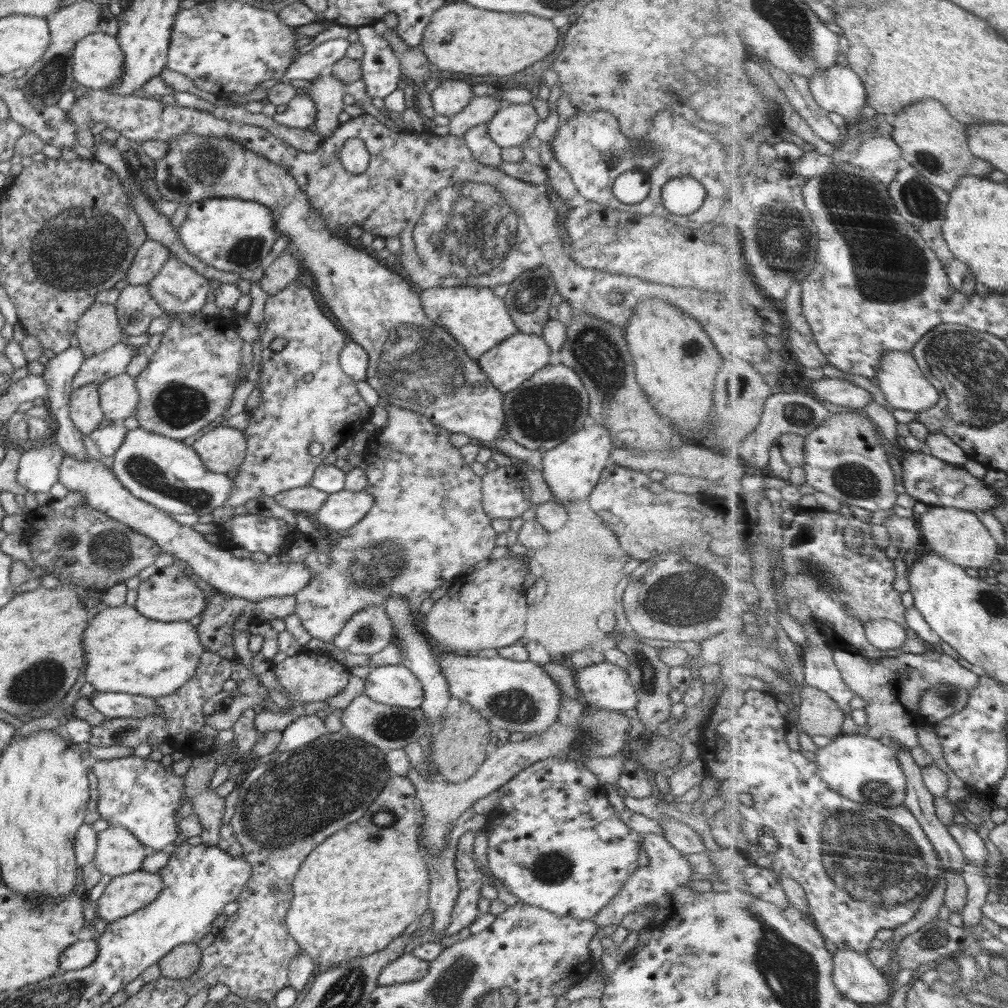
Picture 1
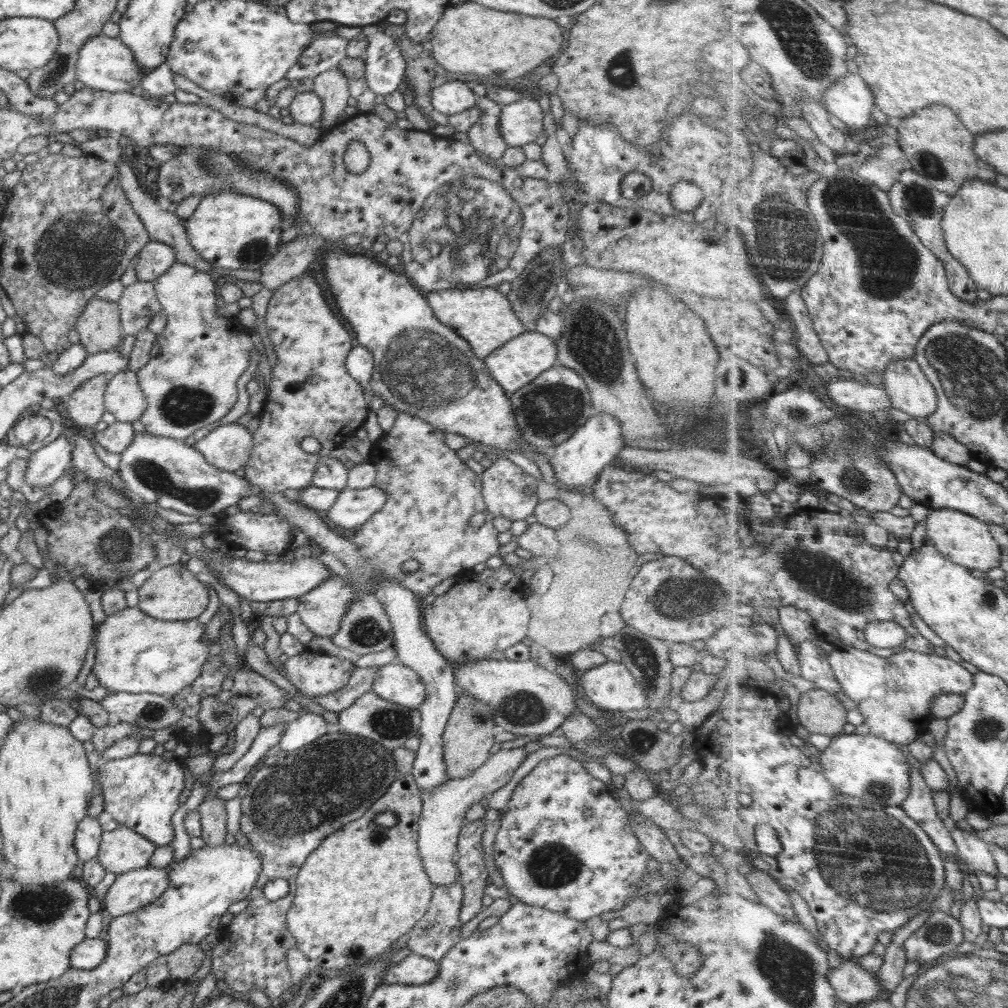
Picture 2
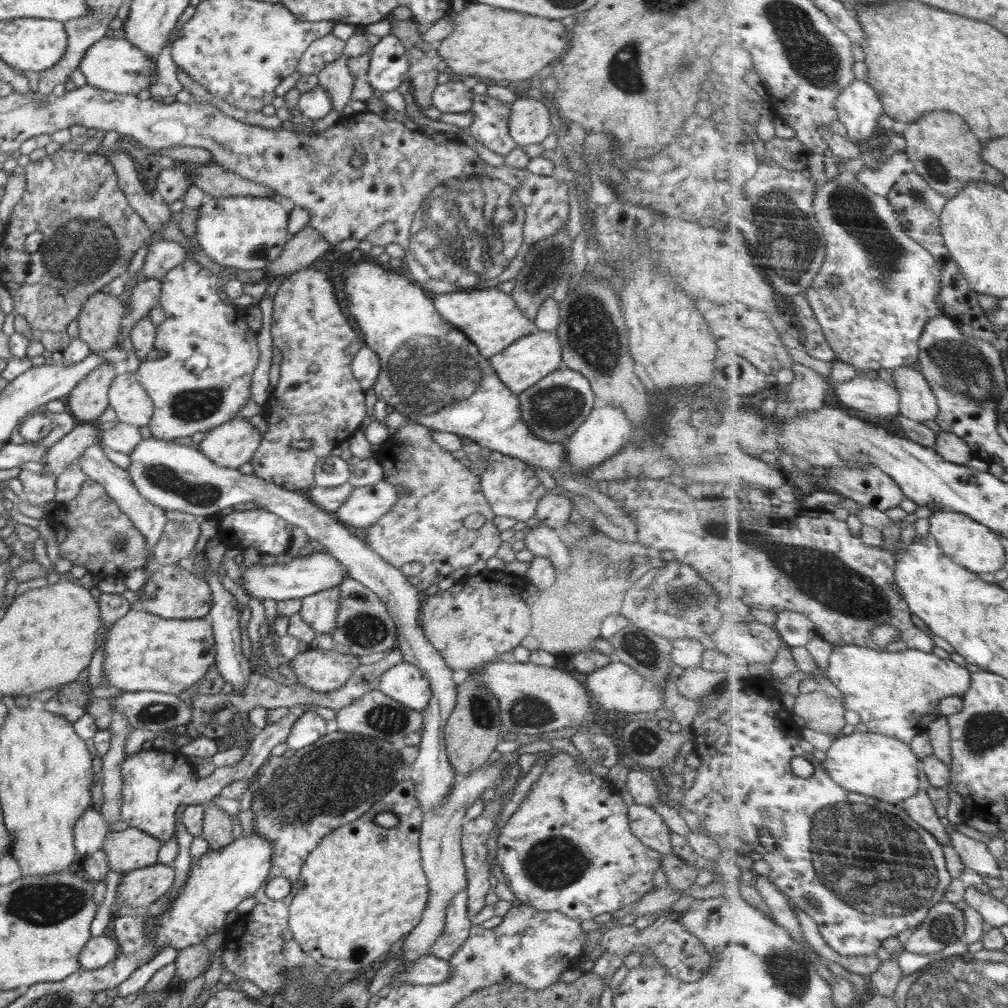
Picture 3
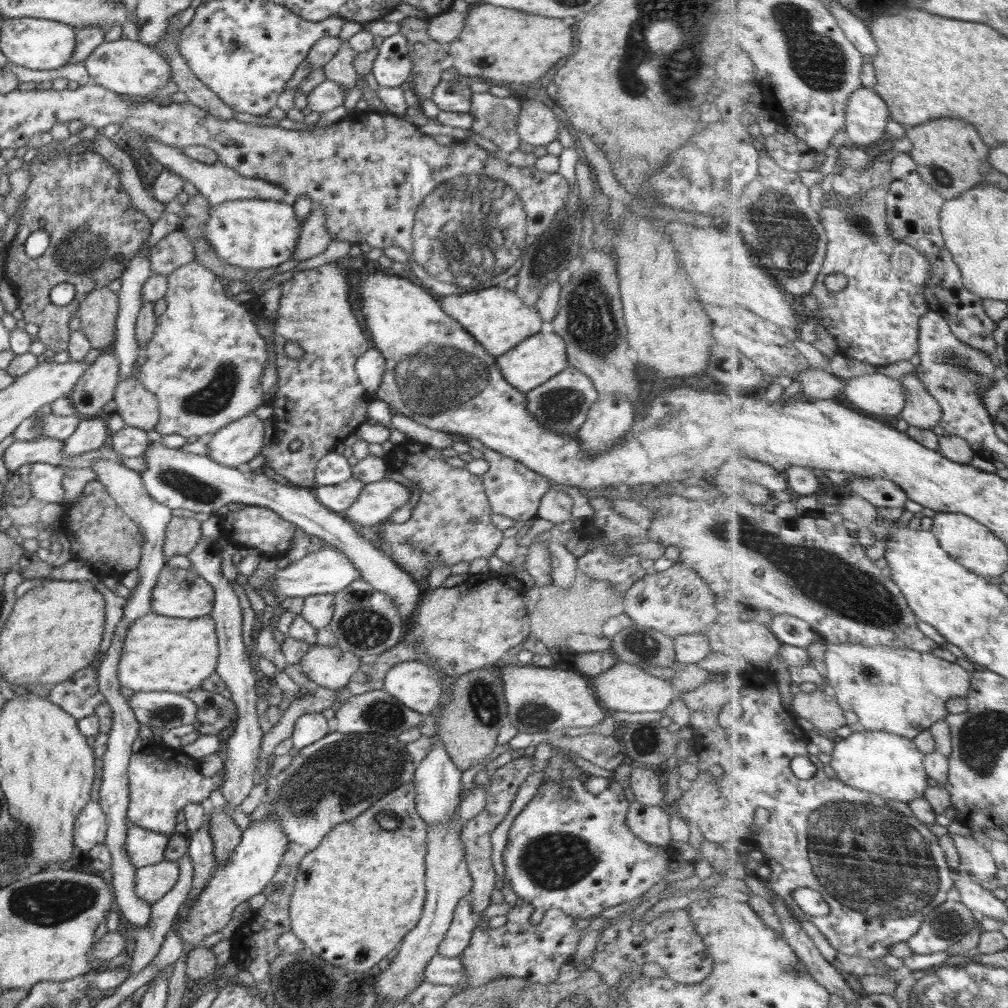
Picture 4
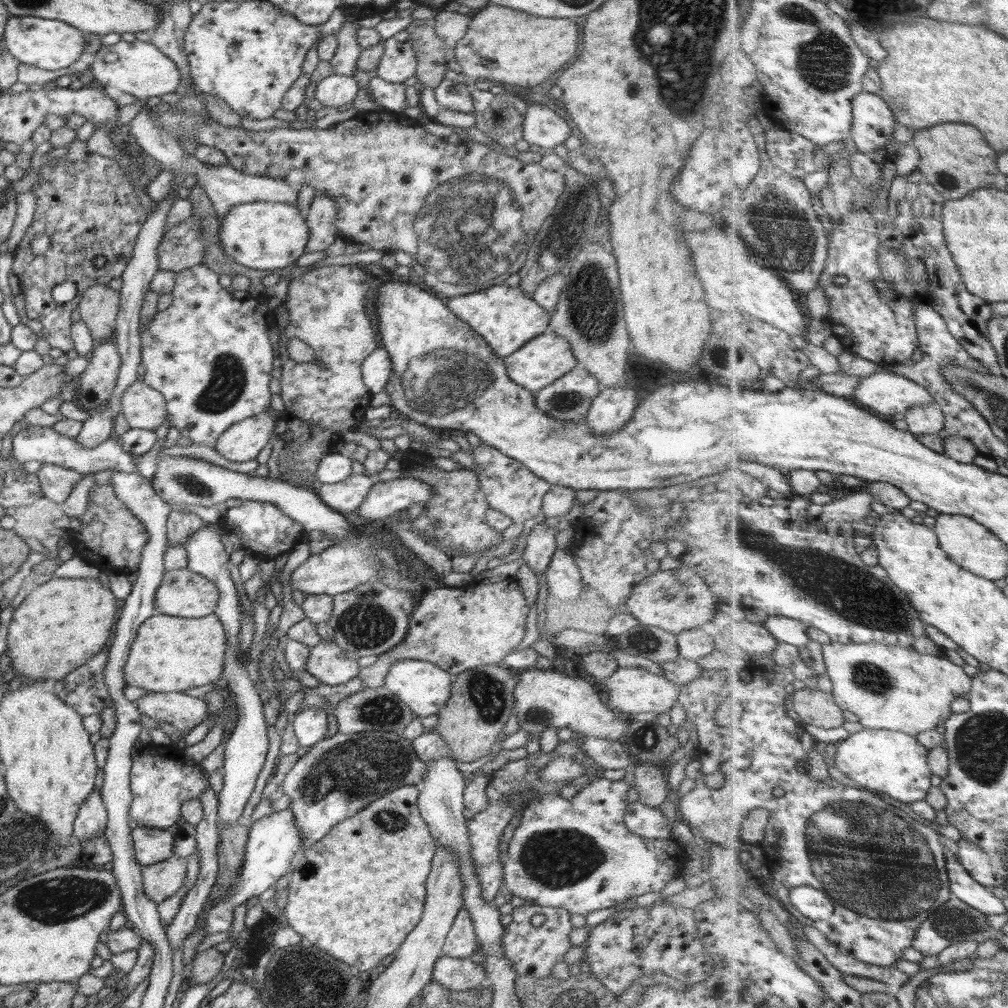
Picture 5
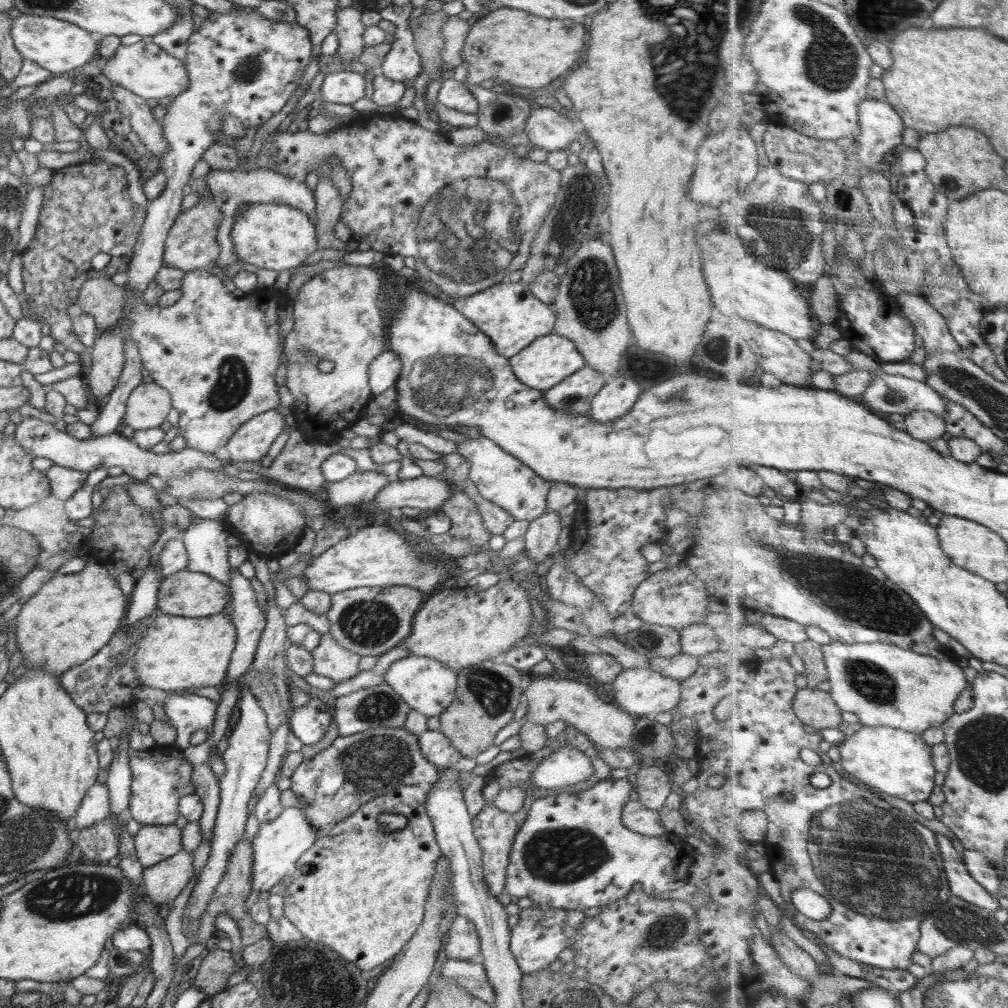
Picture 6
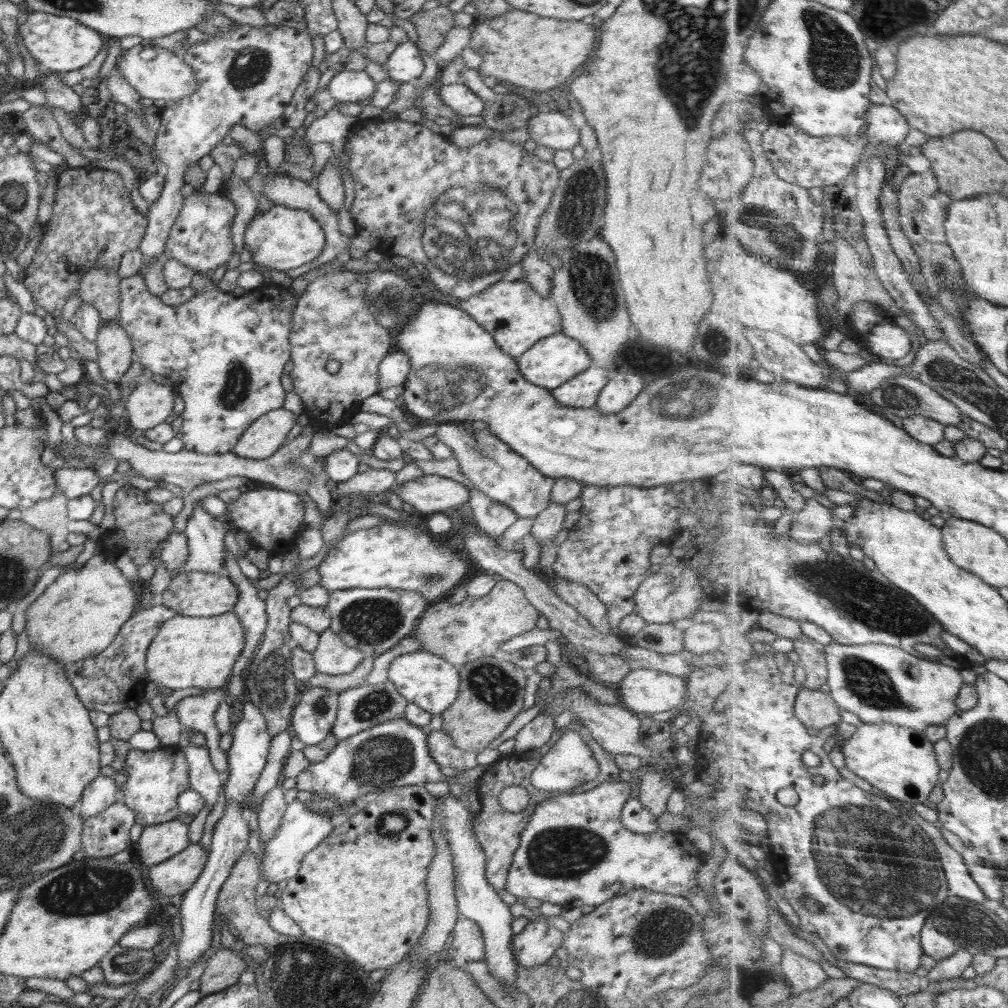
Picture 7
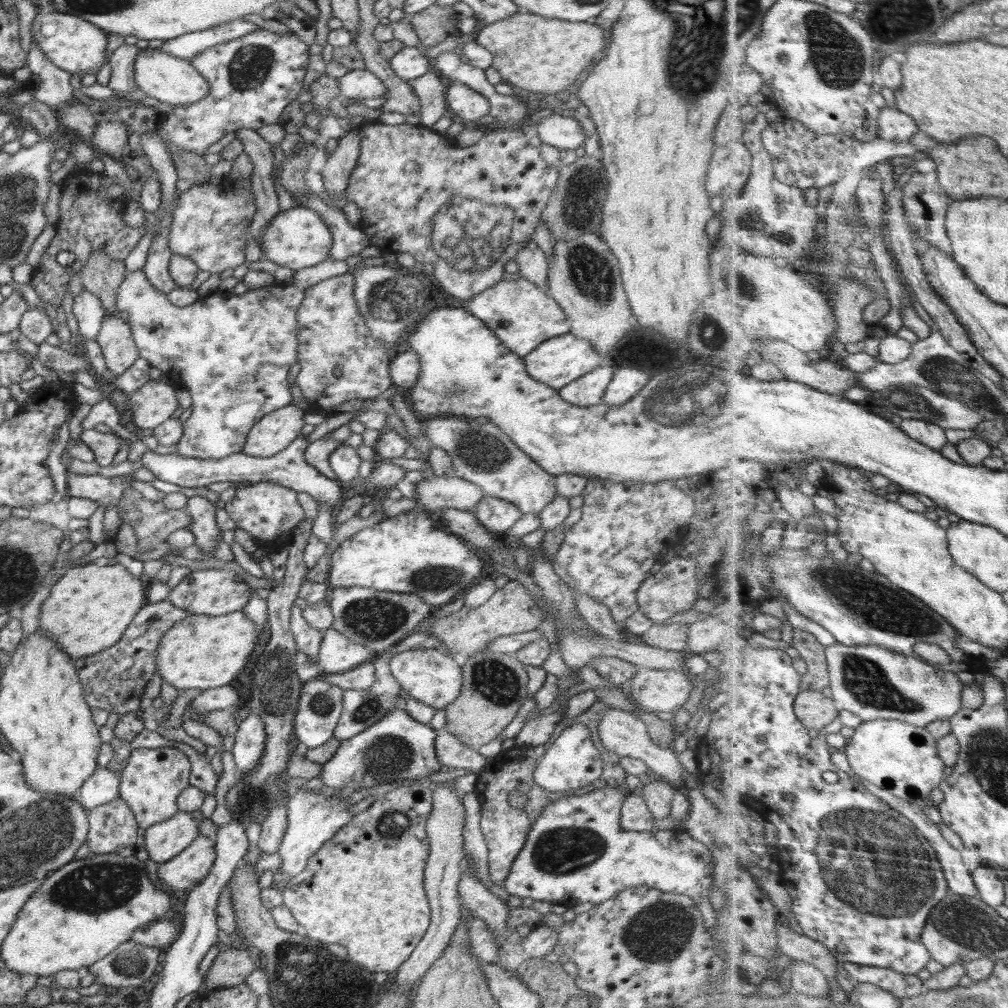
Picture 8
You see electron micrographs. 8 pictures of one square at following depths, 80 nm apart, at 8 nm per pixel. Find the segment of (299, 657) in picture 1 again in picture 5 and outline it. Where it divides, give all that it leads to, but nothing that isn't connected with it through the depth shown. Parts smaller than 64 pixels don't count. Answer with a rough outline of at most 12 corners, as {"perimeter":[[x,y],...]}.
{"perimeter":[[333,639],[309,648],[305,668],[322,685],[336,686],[361,669]]}

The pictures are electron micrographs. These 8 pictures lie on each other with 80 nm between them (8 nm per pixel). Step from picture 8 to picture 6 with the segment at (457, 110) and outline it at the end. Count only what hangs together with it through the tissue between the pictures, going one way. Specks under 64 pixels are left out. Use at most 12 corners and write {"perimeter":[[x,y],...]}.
{"perimeter":[[445,79],[437,94],[440,104],[476,114],[479,102],[468,84]]}

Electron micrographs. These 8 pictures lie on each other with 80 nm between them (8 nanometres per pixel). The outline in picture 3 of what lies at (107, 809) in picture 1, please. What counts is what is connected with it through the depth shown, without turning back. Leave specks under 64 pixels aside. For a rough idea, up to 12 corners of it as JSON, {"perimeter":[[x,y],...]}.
{"perimeter":[[310,705],[257,730],[234,766],[194,778],[188,757],[140,750],[122,760],[121,820],[162,844],[180,804],[212,802],[252,778]]}

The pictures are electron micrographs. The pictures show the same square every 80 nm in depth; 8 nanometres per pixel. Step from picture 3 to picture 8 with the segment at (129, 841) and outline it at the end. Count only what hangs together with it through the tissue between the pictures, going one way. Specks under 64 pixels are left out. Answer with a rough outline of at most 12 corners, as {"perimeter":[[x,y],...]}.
{"perimeter":[[190,812],[146,829],[150,859],[165,863],[200,835]]}

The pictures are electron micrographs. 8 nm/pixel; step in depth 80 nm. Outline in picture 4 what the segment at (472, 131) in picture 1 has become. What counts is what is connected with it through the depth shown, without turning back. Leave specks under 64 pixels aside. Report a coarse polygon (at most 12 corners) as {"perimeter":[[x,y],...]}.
{"perimeter":[[472,93],[471,130],[503,155],[521,146],[522,98]]}

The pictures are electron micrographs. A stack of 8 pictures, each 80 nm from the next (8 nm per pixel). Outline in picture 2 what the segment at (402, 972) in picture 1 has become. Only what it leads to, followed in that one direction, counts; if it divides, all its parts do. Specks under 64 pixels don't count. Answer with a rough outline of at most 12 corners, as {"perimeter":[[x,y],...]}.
{"perimeter":[[406,956],[390,965],[384,985],[421,985],[436,980],[436,960]]}

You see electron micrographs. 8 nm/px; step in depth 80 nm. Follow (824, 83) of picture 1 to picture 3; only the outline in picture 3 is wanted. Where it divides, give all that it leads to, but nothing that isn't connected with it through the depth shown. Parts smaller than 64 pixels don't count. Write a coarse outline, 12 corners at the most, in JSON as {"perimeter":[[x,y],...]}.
{"perimeter":[[856,79],[836,99],[848,138],[872,138],[885,106],[868,81]]}

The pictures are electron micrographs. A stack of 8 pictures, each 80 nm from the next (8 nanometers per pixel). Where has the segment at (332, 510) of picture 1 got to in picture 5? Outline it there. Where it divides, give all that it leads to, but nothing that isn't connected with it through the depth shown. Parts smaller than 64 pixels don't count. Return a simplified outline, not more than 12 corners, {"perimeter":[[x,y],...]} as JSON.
{"perimeter":[[412,476],[378,481],[356,510],[370,521],[413,504],[433,488]]}

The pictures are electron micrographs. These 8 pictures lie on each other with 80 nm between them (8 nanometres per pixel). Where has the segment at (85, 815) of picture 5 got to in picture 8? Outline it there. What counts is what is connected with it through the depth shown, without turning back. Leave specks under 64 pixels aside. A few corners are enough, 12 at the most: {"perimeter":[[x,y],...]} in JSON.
{"perimeter":[[97,768],[76,799],[92,810],[119,797],[121,774]]}

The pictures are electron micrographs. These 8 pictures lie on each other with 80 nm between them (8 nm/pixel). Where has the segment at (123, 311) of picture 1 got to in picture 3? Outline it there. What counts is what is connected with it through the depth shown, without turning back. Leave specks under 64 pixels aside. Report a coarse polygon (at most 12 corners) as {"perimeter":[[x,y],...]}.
{"perimeter":[[147,279],[132,288],[121,330],[130,333],[166,294],[165,280]]}

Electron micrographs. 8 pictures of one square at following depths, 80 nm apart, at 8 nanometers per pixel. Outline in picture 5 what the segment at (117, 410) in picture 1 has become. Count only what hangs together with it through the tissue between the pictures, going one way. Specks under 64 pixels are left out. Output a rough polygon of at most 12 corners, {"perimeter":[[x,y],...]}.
{"perimeter":[[144,381],[126,388],[121,412],[131,429],[167,420],[166,399]]}

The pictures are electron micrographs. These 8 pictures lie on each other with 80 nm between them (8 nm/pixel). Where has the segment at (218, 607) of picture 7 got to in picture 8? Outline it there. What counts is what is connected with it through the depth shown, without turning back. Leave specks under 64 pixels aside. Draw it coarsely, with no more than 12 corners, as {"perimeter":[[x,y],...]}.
{"perimeter":[[229,569],[192,571],[167,599],[192,615],[241,611],[254,593]]}

